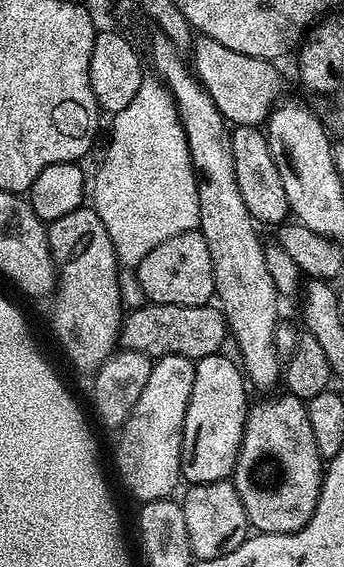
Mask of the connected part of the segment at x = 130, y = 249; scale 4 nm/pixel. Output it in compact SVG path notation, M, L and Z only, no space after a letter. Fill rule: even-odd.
M146 75L139 87L139 95L135 95L135 99L131 99L131 104L123 107L123 111L115 114L112 121L113 138L109 141L109 150L97 169L97 178L91 181L91 207L99 219L103 219L107 235L111 235L118 262L122 266L135 267L143 255L155 251L155 247L171 239L171 235L183 235L200 226L197 172L193 169L177 104L160 77Z

